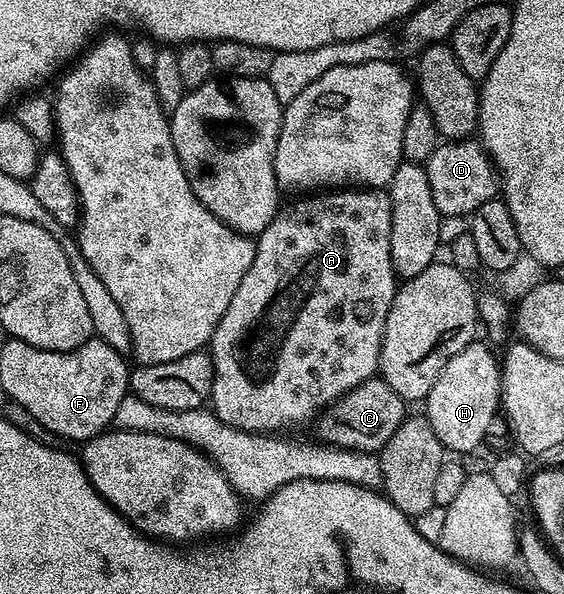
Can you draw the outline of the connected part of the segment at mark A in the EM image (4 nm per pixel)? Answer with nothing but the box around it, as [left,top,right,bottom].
[210,189,398,433]

